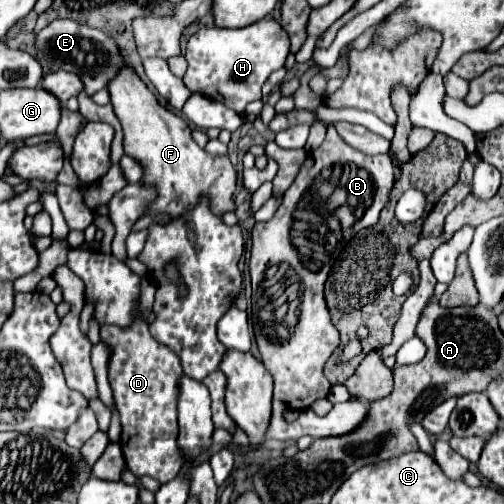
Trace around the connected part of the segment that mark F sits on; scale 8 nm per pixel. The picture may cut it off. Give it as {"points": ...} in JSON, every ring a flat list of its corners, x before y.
{"points":[[133,68,117,74,117,78,109,84,109,92,113,110,123,126,125,154,145,166,143,182,153,184,159,192,157,200,149,208,149,214,167,212,173,218,179,218,183,212,193,208,203,194,207,194,207,198,211,200,213,212,217,216,223,216,223,212,227,210,235,210,233,192,237,178,227,154,213,156,199,148,191,138,191,128,187,120,163,108]]}

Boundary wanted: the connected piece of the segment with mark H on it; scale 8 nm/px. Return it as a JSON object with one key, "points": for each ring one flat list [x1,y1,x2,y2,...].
{"points":[[263,18,239,30,201,28,187,42,185,58,189,62,189,68,183,76,183,82,191,92,199,90,205,96,213,96,213,92,217,92,217,100,223,100,225,106,243,114,249,102,261,98,261,86,269,74,283,68,287,54,289,36,273,18]]}

